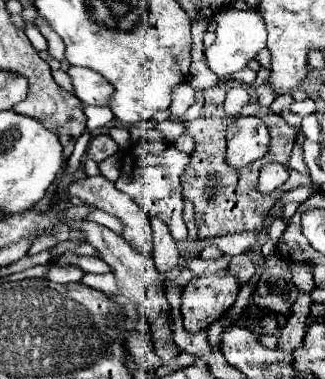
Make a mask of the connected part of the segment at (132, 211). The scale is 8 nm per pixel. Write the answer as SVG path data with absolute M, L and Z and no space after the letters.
M88 176L84 180L82 178L80 180L74 180L66 188L64 194L68 194L70 198L80 198L82 202L88 202L88 204L92 204L92 206L96 206L96 208L100 208L100 210L104 210L108 214L114 214L116 218L120 218L124 222L124 234L122 234L122 238L132 248L136 248L142 254L148 254L152 250L152 228L150 228L148 216L126 194L122 194L120 190L116 190L116 186L112 182L108 182L106 178L102 178L102 176Z

